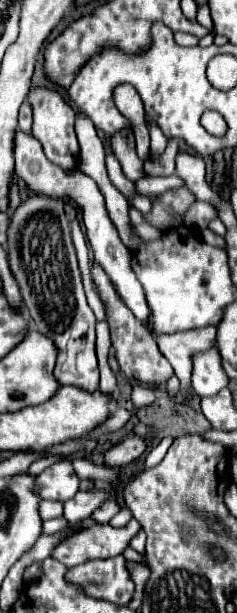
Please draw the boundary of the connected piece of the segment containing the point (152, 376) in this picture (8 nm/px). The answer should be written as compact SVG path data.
M94 261L92 265L92 279L94 285L98 289L98 297L104 303L106 309L106 319L110 325L110 341L114 347L114 357L120 365L120 371L128 377L128 379L136 379L140 383L154 383L154 385L166 385L170 377L174 377L174 371L168 363L168 359L158 351L158 345L154 341L154 337L142 327L142 323L138 319L134 319L134 313L122 303L122 299L118 297L112 281L108 279L108 275L102 271L102 267Z

